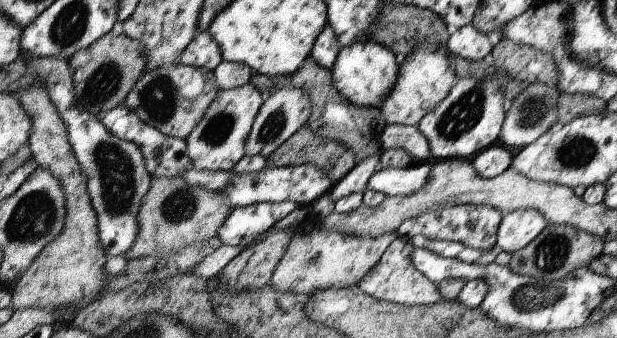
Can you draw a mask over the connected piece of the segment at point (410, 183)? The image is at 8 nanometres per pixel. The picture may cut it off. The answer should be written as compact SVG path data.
M414 162L410 167L403 169L377 169L368 180L367 190L376 190L388 196L410 196L416 194L430 176L433 162Z

